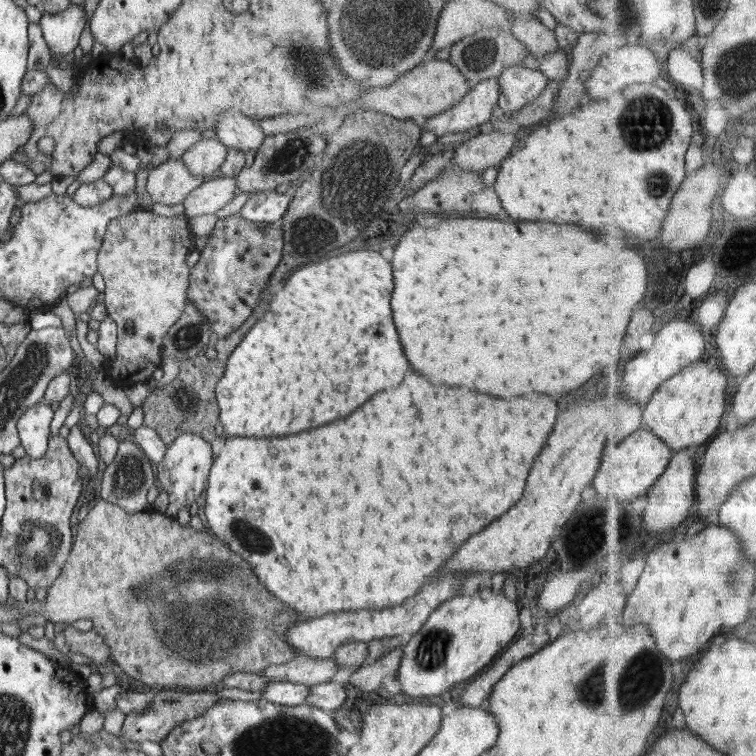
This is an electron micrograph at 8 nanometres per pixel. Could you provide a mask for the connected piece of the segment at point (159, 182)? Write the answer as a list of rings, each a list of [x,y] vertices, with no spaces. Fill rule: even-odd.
[[[182,158],[169,159],[149,170],[145,189],[154,203],[172,206],[184,201],[203,182],[204,177],[192,175]]]

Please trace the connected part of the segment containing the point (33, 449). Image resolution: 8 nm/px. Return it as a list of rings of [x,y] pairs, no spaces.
[[[40,402],[27,408],[26,412],[18,419],[17,429],[20,442],[26,454],[39,459],[46,453],[50,432],[50,422],[54,410],[50,404]]]

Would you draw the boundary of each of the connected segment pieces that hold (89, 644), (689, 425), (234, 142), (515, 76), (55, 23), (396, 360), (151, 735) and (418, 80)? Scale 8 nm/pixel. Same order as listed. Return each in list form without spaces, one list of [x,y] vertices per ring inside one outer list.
[[[67,624],[64,635],[66,636],[68,650],[90,658],[96,670],[104,671],[107,669],[107,663],[112,654],[110,648],[95,629],[81,631],[72,624]]]
[[[706,358],[699,360],[666,381],[656,392],[654,398],[645,407],[644,416],[647,428],[656,431],[676,451],[688,447],[696,448],[700,444],[708,442],[718,430],[722,430],[722,424],[725,424],[724,416],[728,412],[728,388],[730,388],[730,376],[726,374],[726,370],[713,368]]]
[[[236,109],[222,111],[215,130],[217,139],[224,143],[226,148],[234,147],[244,152],[249,150],[258,152],[265,137],[259,121]]]
[[[522,64],[510,66],[497,78],[499,87],[498,106],[504,114],[522,110],[544,90],[548,77],[540,69],[526,68]]]
[[[74,4],[56,14],[44,14],[39,25],[50,52],[56,55],[72,54],[79,46],[80,35],[86,28],[84,5]]]
[[[360,250],[304,266],[286,280],[284,288],[270,302],[264,318],[242,337],[228,357],[227,367],[214,387],[226,438],[284,436],[316,428],[354,412],[374,394],[374,386],[376,392],[380,392],[400,384],[410,370],[410,362],[404,356],[392,320],[390,294],[394,284],[390,264],[378,252]]]
[[[223,680],[208,684],[208,686],[187,686],[185,689],[181,687],[164,687],[164,692],[156,692],[156,696],[152,696],[152,703],[148,703],[148,707],[142,712],[132,712],[128,714],[124,720],[122,734],[129,740],[140,741],[150,740],[161,742],[172,732],[173,728],[184,724],[184,721],[192,720],[204,714],[208,708],[218,703],[221,699],[218,692],[224,688]]]
[[[429,56],[412,71],[400,76],[392,85],[367,88],[363,98],[368,107],[384,112],[385,115],[397,119],[420,120],[452,108],[469,93],[472,86],[473,83],[461,74],[456,65]]]

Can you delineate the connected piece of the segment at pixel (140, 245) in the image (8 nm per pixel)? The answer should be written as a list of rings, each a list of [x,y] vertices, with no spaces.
[[[138,210],[127,215],[120,215],[108,223],[106,235],[98,253],[98,272],[105,282],[104,305],[108,316],[117,324],[118,341],[116,355],[106,360],[106,371],[120,388],[144,383],[152,377],[152,373],[162,367],[162,340],[170,327],[178,321],[185,310],[188,296],[188,272],[191,271],[186,262],[186,255],[194,247],[204,249],[210,234],[194,238],[189,224],[188,214],[172,217],[158,216],[152,210]]]

